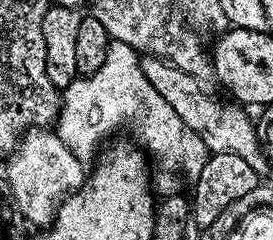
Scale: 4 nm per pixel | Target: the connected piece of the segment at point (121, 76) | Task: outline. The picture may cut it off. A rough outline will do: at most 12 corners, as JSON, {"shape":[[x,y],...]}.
{"shape":[[111,39],[96,73],[63,87],[54,131],[88,164],[128,123],[162,173],[210,155]]}

